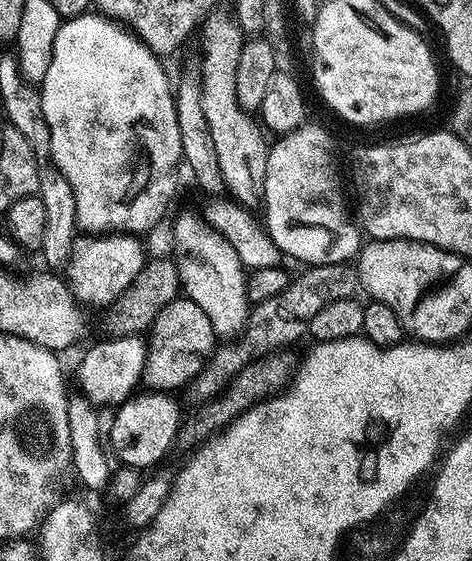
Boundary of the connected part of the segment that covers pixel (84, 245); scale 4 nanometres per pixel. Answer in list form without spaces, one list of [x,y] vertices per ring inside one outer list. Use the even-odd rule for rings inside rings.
[[[126,233],[76,236],[65,266],[65,280],[80,306],[92,305],[102,310],[112,305],[125,291],[125,287],[137,279],[145,264],[143,245],[139,241],[142,240],[138,236]]]

